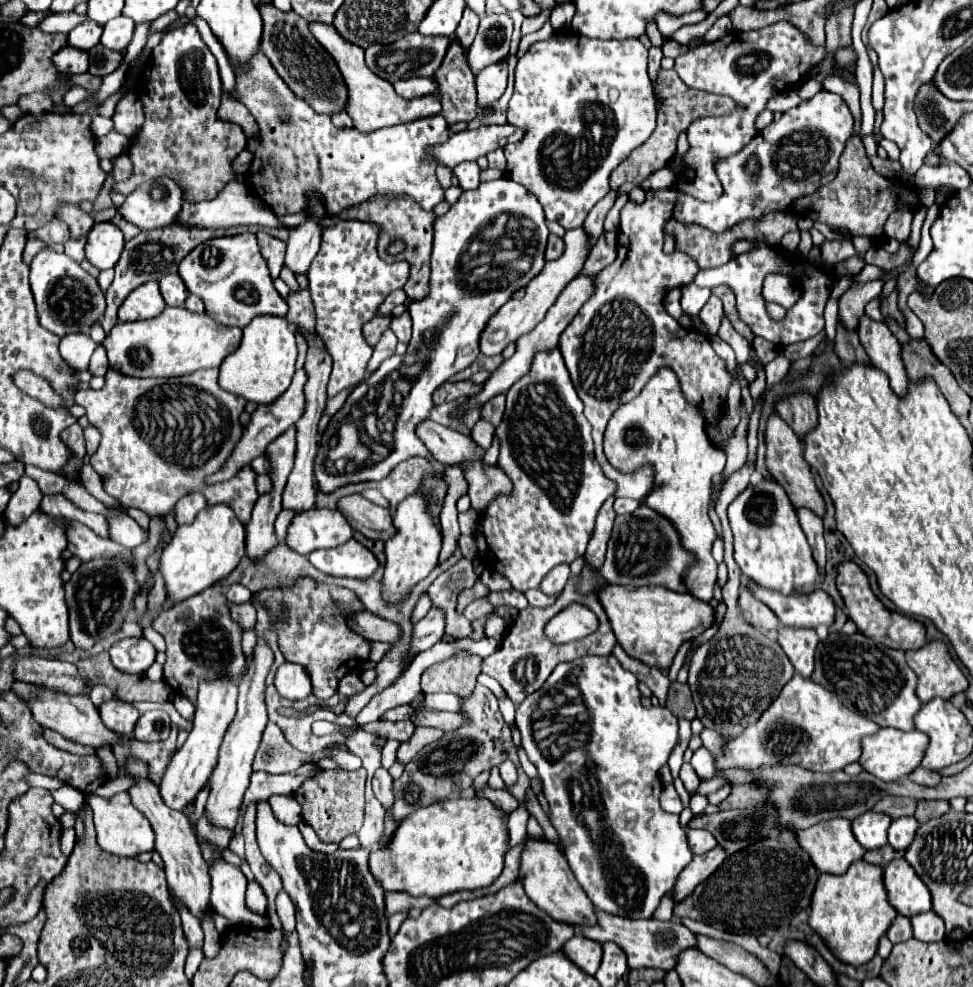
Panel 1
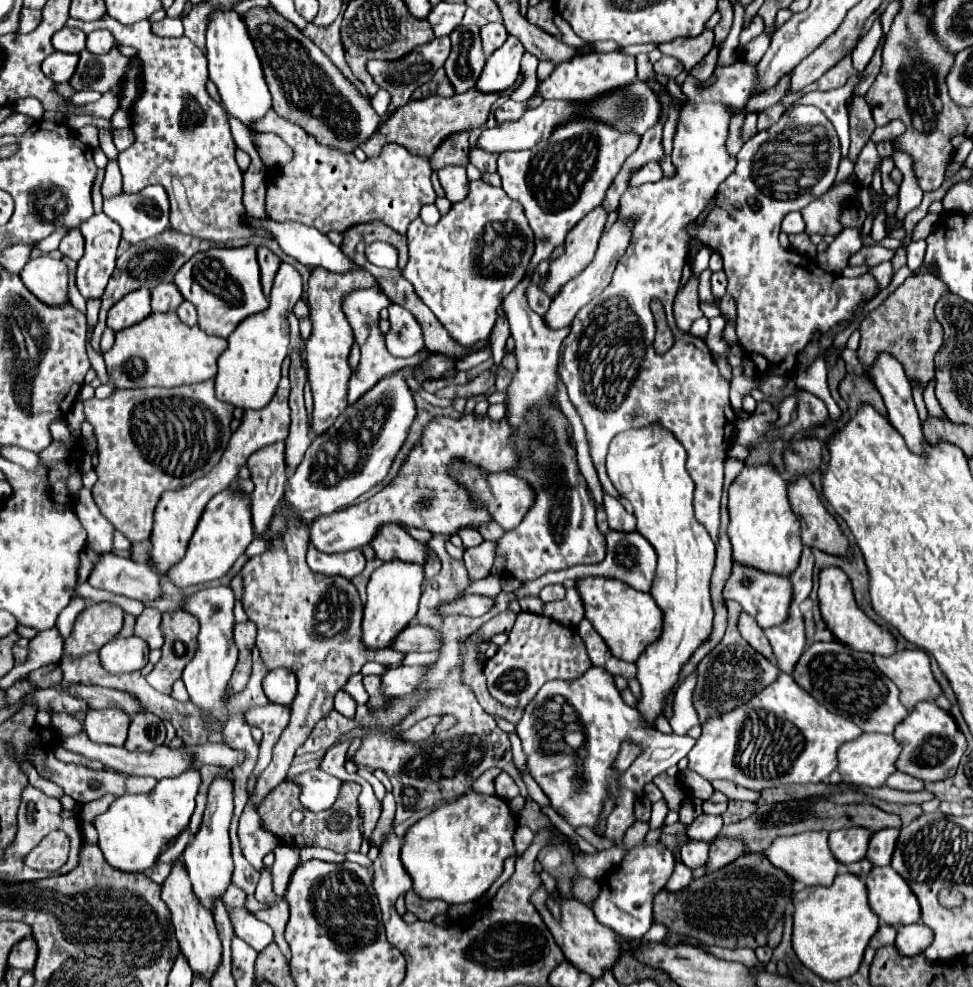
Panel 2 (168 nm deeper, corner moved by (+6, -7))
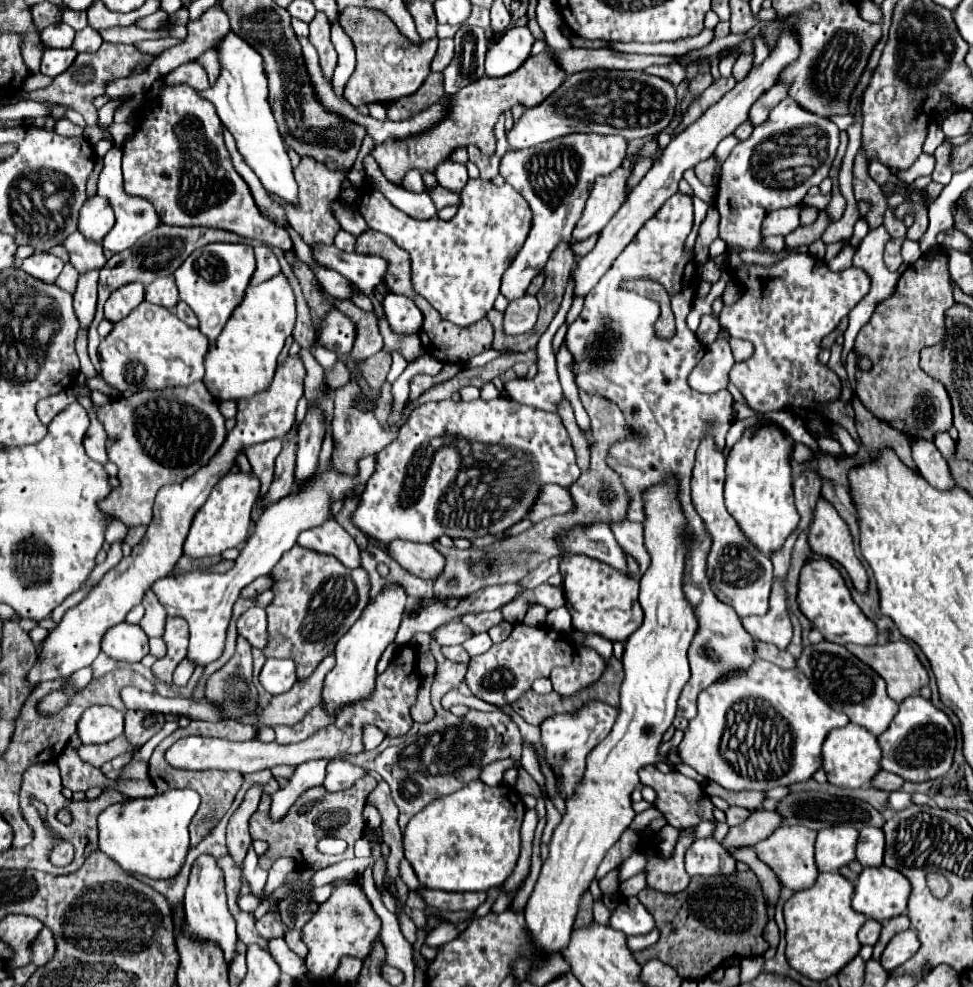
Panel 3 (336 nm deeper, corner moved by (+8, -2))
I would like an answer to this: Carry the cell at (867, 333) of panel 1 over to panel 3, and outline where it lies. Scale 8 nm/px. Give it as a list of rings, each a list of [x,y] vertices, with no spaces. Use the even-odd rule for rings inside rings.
[[[912,437],[912,457],[918,465],[918,471],[932,487],[950,489],[954,485],[954,477],[950,475],[946,459],[940,455],[934,441]]]

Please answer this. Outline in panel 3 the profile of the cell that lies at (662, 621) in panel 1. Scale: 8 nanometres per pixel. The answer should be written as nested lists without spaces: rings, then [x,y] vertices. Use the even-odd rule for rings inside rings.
[[[584,555],[562,557],[560,573],[564,573],[564,595],[570,605],[574,629],[624,643],[642,625],[644,613],[638,603],[638,581],[634,577]]]

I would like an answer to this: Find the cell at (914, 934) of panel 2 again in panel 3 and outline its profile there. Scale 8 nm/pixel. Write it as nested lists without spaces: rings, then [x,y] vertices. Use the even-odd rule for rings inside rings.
[[[906,929],[906,931],[892,937],[892,941],[888,943],[888,947],[882,953],[880,963],[886,971],[892,971],[894,967],[898,967],[906,959],[910,959],[918,949],[920,949],[918,933],[914,933],[914,929]]]

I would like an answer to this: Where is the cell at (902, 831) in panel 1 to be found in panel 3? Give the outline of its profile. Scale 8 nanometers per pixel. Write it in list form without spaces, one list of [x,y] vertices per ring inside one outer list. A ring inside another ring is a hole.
[[[866,827],[860,831],[858,847],[856,847],[856,859],[864,867],[880,867],[884,857],[884,833],[882,829]]]

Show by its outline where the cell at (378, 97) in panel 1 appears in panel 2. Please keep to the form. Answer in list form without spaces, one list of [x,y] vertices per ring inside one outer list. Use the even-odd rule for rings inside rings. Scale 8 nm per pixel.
[[[518,76],[514,86],[510,86],[504,92],[496,92],[496,94],[486,94],[486,92],[480,92],[478,88],[472,88],[472,90],[468,90],[468,92],[464,92],[460,96],[452,96],[452,98],[430,96],[430,98],[424,98],[424,100],[408,102],[404,108],[400,108],[396,114],[392,114],[386,122],[382,122],[378,132],[368,142],[364,142],[364,146],[360,146],[360,148],[368,156],[378,156],[386,144],[400,144],[414,156],[420,154],[420,156],[430,158],[434,154],[434,150],[448,136],[452,136],[456,132],[464,132],[464,130],[468,132],[472,128],[482,128],[486,124],[486,120],[488,120],[492,104],[500,96],[510,96],[520,84],[522,84],[522,76]]]

